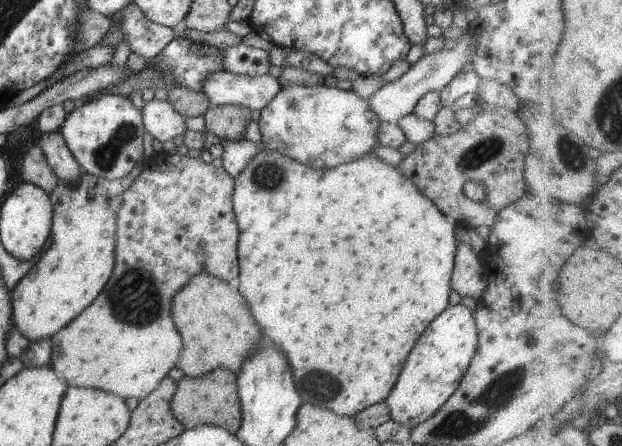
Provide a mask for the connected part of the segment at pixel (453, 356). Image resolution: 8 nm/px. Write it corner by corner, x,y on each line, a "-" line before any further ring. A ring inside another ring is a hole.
447,305
424,329
402,364
390,393
383,400
391,419
412,429
434,415
461,381
476,346
474,312
464,305

